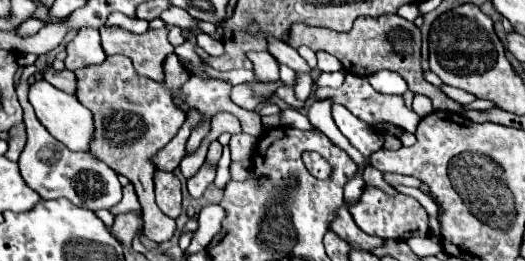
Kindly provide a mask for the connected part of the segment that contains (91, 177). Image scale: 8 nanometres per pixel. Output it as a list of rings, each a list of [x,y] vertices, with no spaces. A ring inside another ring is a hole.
[[[39,55],[33,65],[23,68],[17,86],[17,97],[21,101],[23,115],[25,115],[23,119],[25,119],[25,125],[27,125],[27,145],[25,145],[25,149],[23,149],[23,153],[17,161],[21,177],[33,191],[37,191],[41,195],[41,199],[65,197],[73,205],[85,207],[89,211],[111,209],[113,205],[117,205],[121,201],[121,183],[117,179],[117,173],[109,165],[105,165],[103,161],[93,157],[91,153],[69,151],[65,145],[59,145],[59,141],[55,141],[55,137],[51,137],[47,133],[47,129],[43,129],[43,125],[39,125],[39,121],[37,121],[33,109],[31,109],[31,103],[28,101],[28,78],[39,72],[46,63],[47,55]]]

